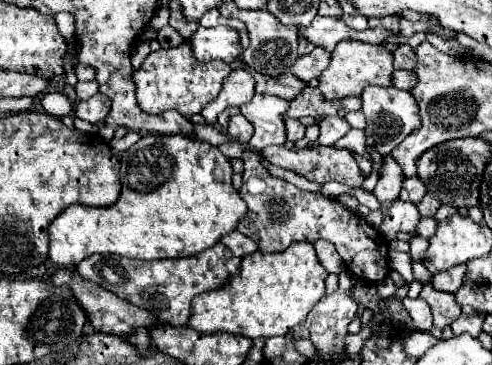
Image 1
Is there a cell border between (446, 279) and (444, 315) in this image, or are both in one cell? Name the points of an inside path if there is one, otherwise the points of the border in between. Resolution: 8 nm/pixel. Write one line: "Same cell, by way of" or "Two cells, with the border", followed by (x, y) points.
Two cells, with the border (430, 283), (430, 285), (432, 285), (432, 287), (435, 290), (455, 294)

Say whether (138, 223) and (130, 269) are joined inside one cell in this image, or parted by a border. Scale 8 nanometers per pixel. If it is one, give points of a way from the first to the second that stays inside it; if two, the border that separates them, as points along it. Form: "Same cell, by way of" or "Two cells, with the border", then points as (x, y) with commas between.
Two cells, with the border (75, 268), (82, 261), (85, 261), (85, 258), (93, 254), (114, 254), (146, 261), (166, 260), (194, 256), (216, 244)

